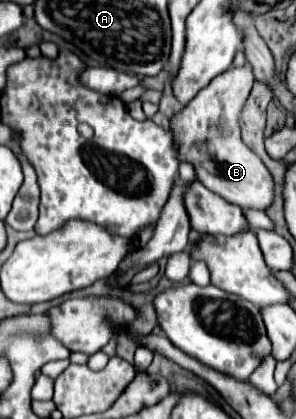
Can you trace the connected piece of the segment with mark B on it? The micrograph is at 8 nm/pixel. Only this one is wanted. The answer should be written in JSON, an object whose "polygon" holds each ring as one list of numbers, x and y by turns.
{"polygon":[[245,65,241,69,231,67,229,71,225,71,223,75,215,77,203,91,199,91,179,113,175,113,169,119,171,125,171,133,175,135,175,149,179,151,179,161,181,163,191,163,195,169,197,179,213,193,221,195,225,201,235,203,243,209,265,209,271,205,273,201,273,181,271,181,271,173,267,171,267,167,261,163,261,159,247,149,247,145,243,145,241,141,241,131,239,131,239,115,241,109,251,93,253,87,253,71,251,65]]}

